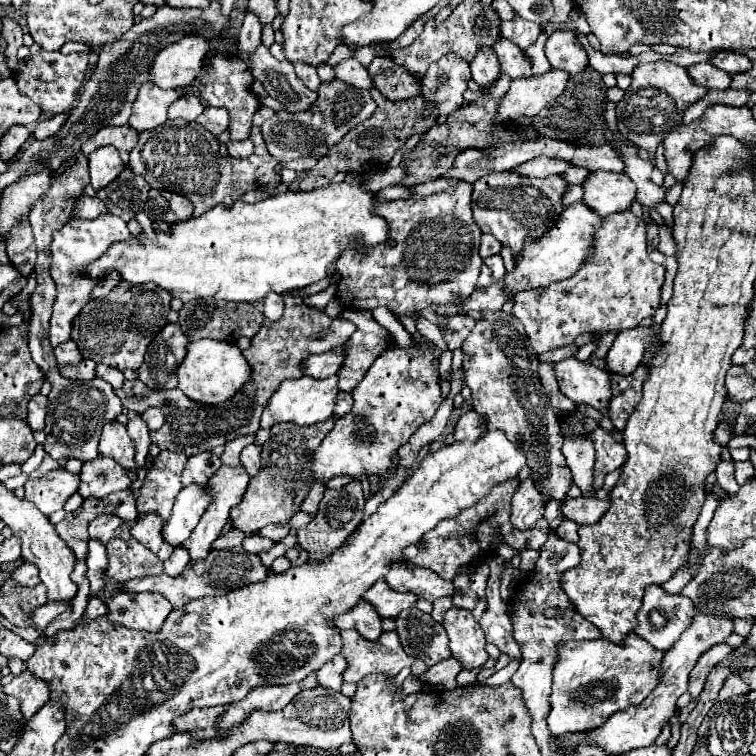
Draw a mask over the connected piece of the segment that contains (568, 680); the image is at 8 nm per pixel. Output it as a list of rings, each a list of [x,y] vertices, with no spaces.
[[[631,632],[623,646],[599,640],[567,642],[559,648],[559,660],[553,668],[551,712],[547,718],[551,734],[585,732],[607,722],[617,710],[641,704],[661,682],[663,652]]]

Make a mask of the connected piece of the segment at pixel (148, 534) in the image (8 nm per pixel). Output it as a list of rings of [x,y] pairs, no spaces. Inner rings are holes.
[[[147,512],[137,518],[137,522],[131,526],[131,536],[147,546],[151,552],[155,552],[161,560],[167,560],[173,552],[173,546],[169,546],[161,536],[163,518],[157,512]]]

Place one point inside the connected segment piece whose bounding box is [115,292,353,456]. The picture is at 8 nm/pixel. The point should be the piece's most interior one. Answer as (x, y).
(278, 352)

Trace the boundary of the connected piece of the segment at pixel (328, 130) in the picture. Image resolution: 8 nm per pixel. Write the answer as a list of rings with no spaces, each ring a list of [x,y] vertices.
[[[341,80],[333,82],[323,82],[319,86],[319,98],[317,102],[305,110],[305,112],[287,112],[281,110],[269,120],[263,122],[263,138],[267,142],[267,148],[271,156],[275,158],[301,158],[301,156],[311,156],[311,158],[323,158],[331,146],[341,142],[341,138],[355,128],[359,122],[367,120],[375,112],[375,102],[369,94],[369,90],[357,90],[355,86],[349,86]]]

